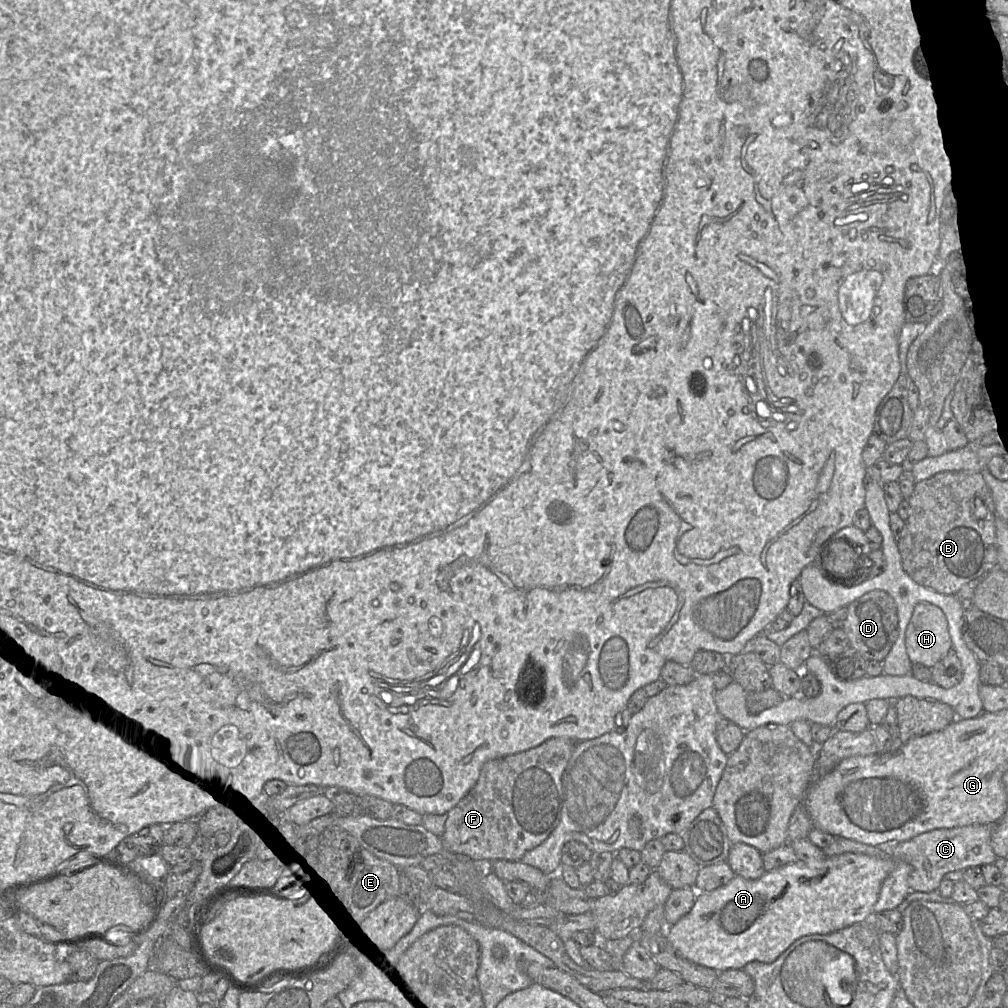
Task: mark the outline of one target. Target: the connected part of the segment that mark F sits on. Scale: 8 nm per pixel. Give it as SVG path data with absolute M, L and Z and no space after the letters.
M554 737L529 750L486 762L480 770L479 778L474 787L447 813L445 832L441 836L444 849L457 856L466 856L474 861L521 861L526 852L540 845L550 835L561 819L564 802L563 774L577 742L580 741L574 741L566 737Z

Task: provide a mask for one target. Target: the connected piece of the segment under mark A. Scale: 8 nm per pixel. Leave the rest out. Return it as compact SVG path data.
M843 853L821 862L797 861L767 871L758 879L735 875L722 887L697 893L691 911L667 927L667 938L680 956L718 972L742 969L752 961L771 963L801 937L829 934L872 918L881 886L894 870L895 862L892 856Z

